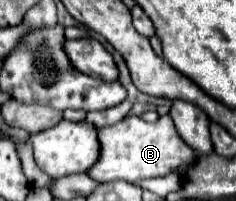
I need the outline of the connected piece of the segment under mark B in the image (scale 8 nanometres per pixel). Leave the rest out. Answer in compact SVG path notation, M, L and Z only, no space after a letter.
M170 115L160 117L154 123L146 123L142 117L124 117L120 123L100 129L102 153L98 163L88 171L93 180L105 183L112 180L126 180L140 183L140 179L160 177L164 173L184 169L198 161L198 155L184 145L182 137L176 133Z

